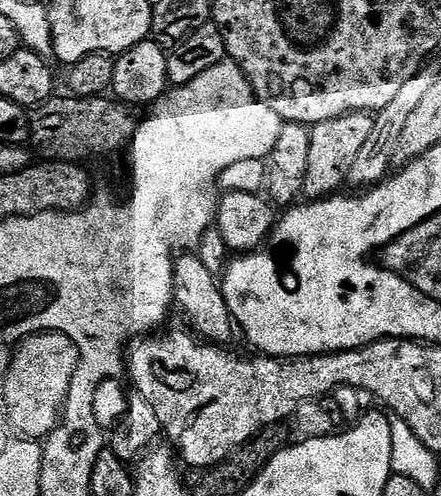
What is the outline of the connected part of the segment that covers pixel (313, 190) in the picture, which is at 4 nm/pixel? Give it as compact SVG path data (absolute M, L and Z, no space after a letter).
M370 112L345 114L332 120L317 122L309 127L310 143L308 144L308 168L304 172L302 194L310 200L321 200L339 193L347 185L346 177L352 162L360 153L360 148L372 134L375 115Z

